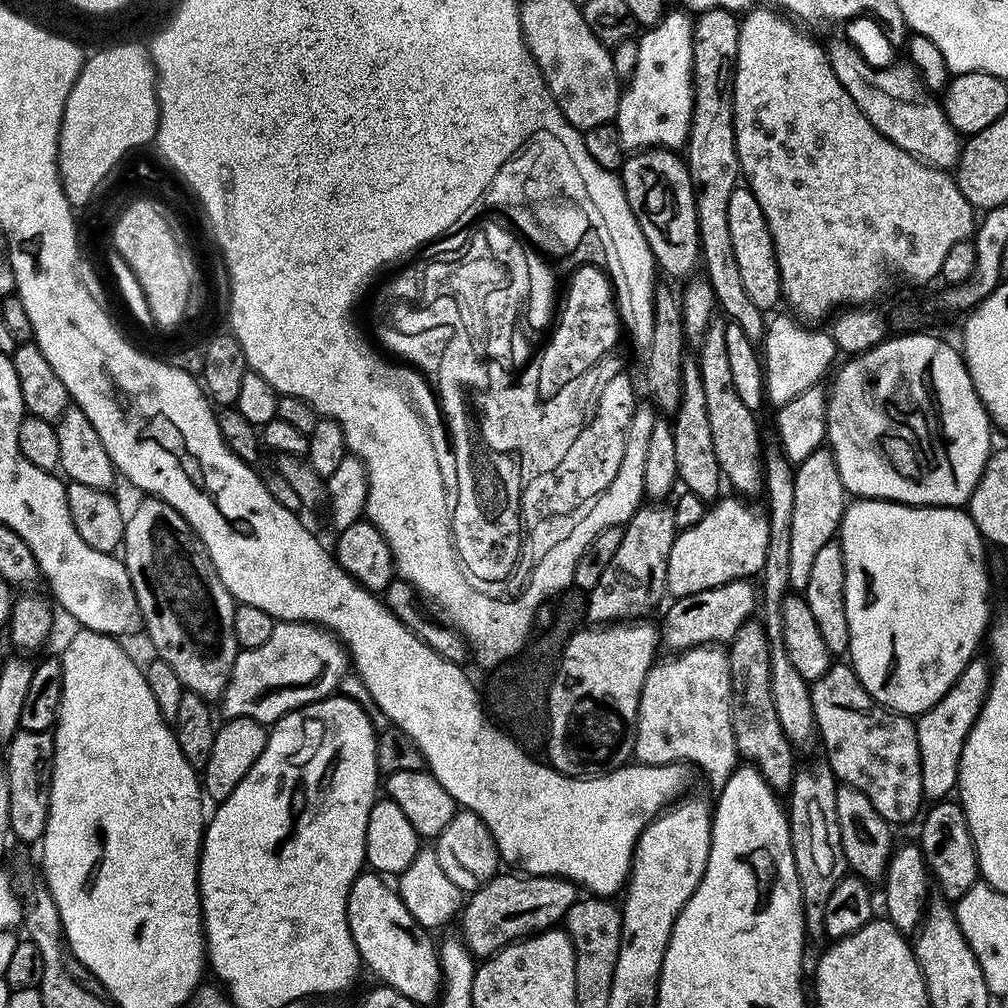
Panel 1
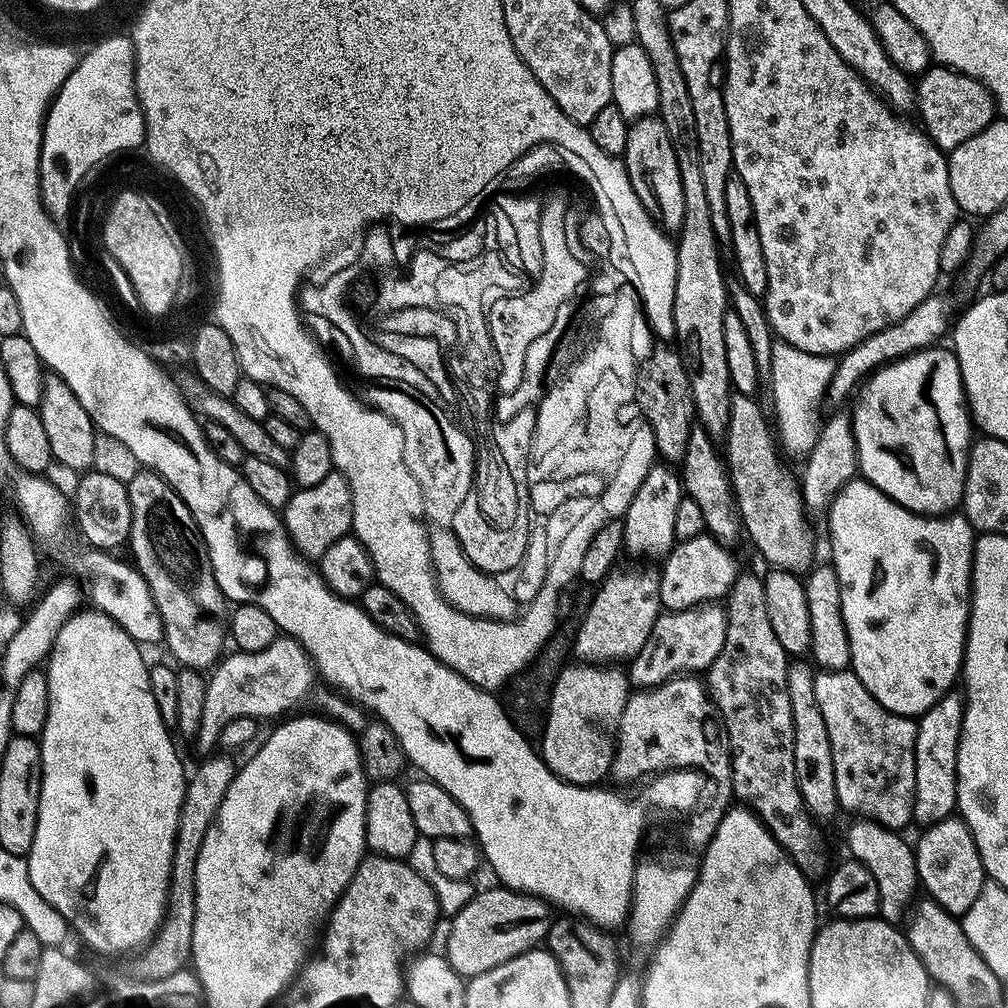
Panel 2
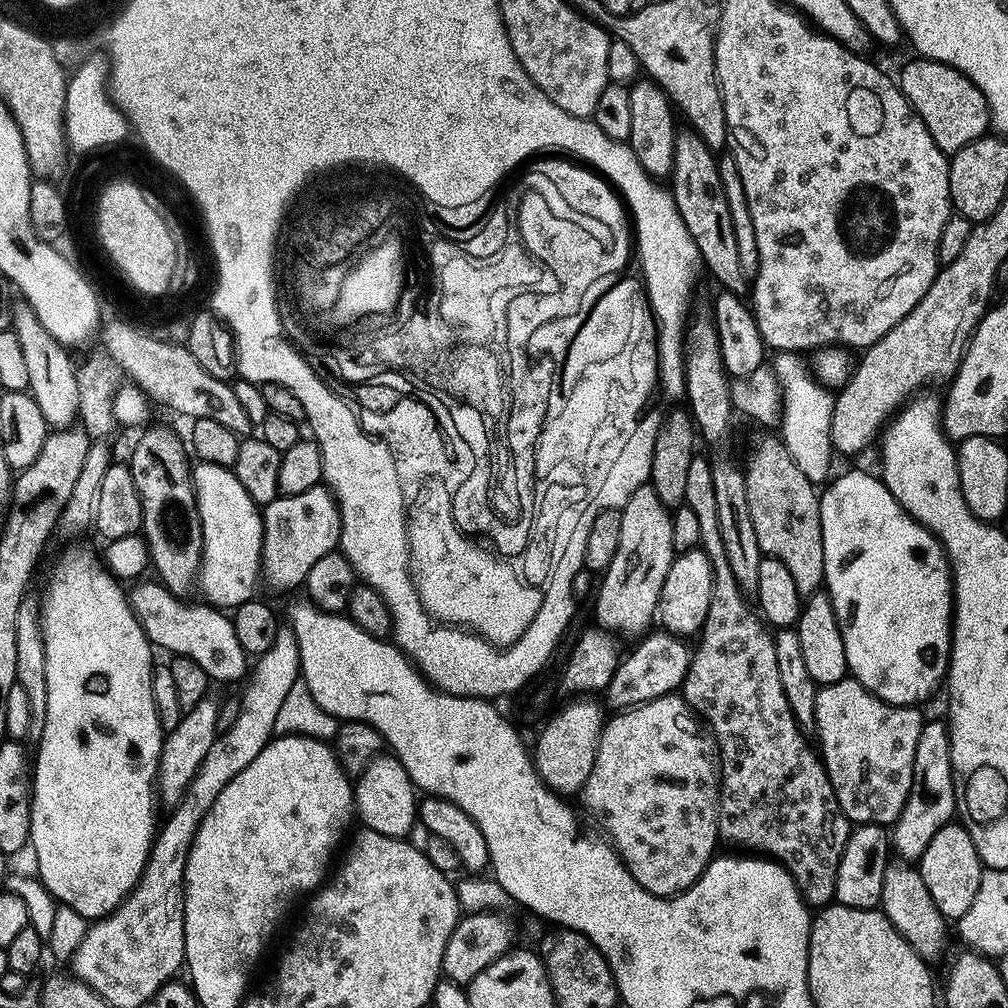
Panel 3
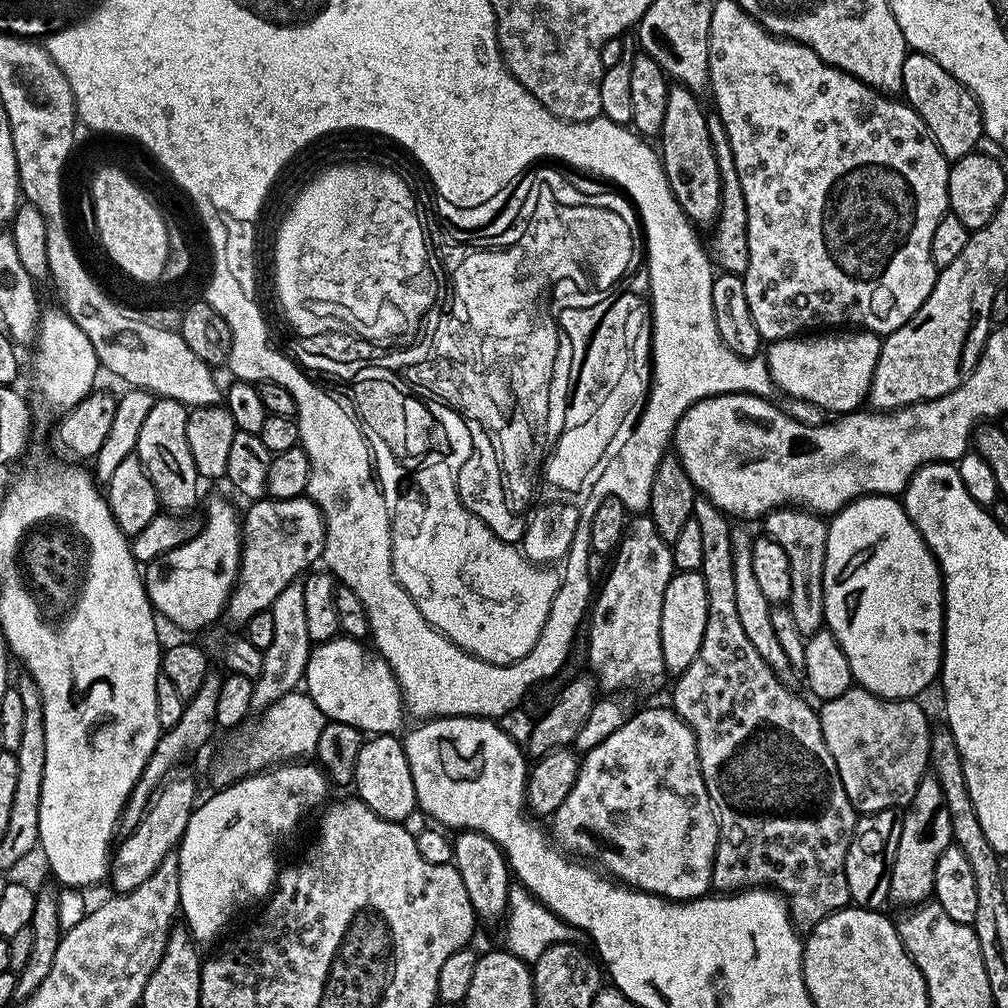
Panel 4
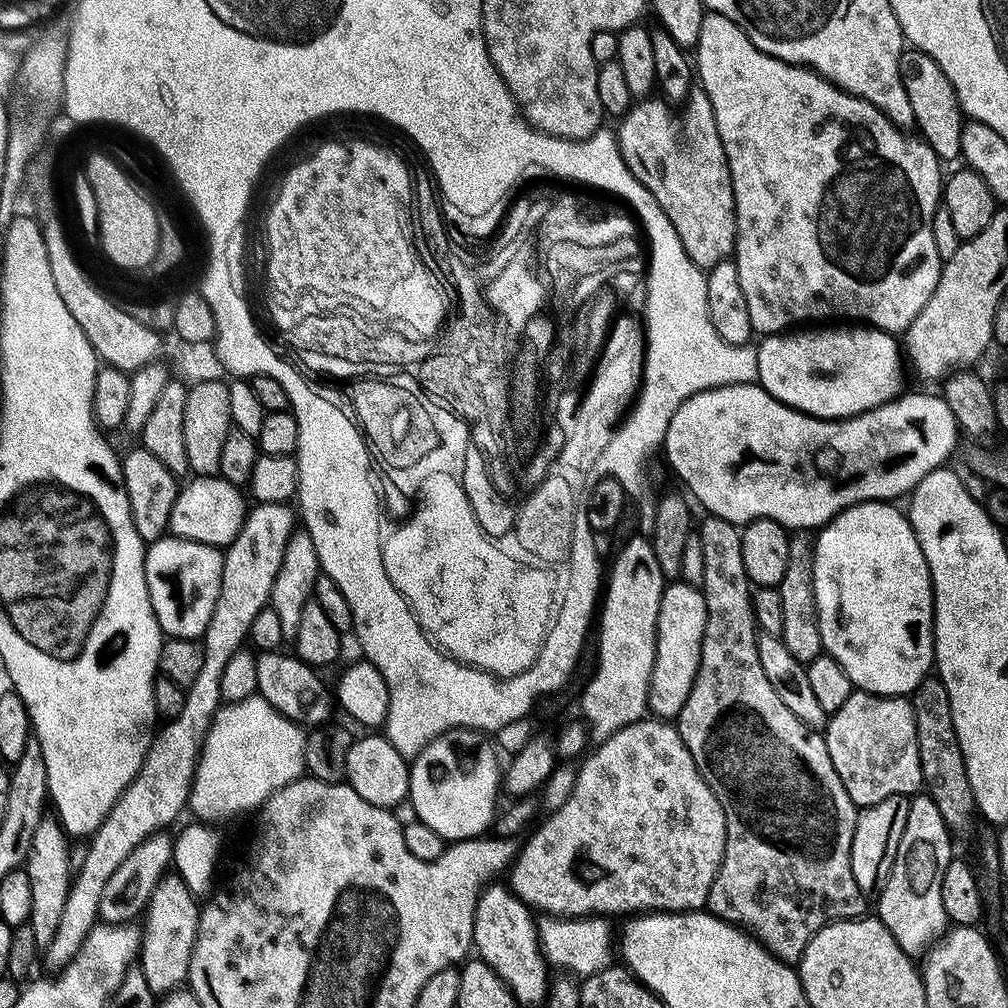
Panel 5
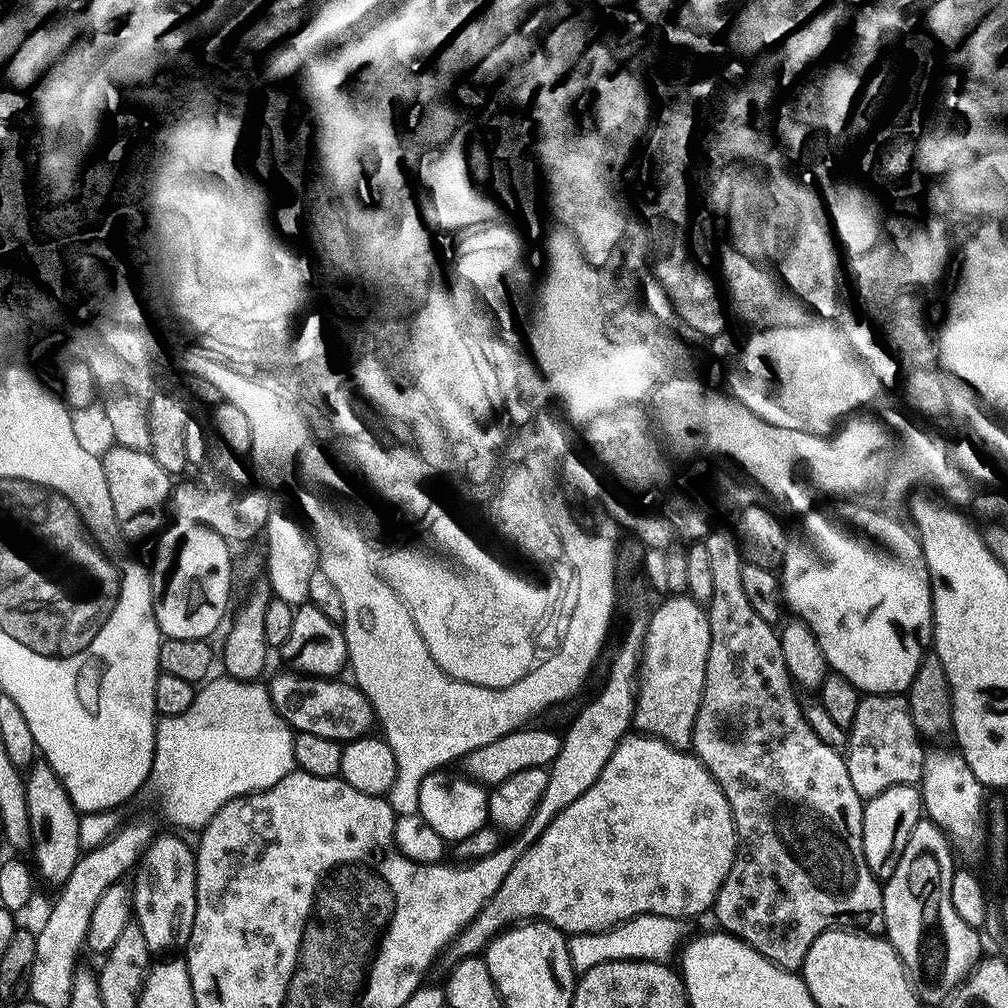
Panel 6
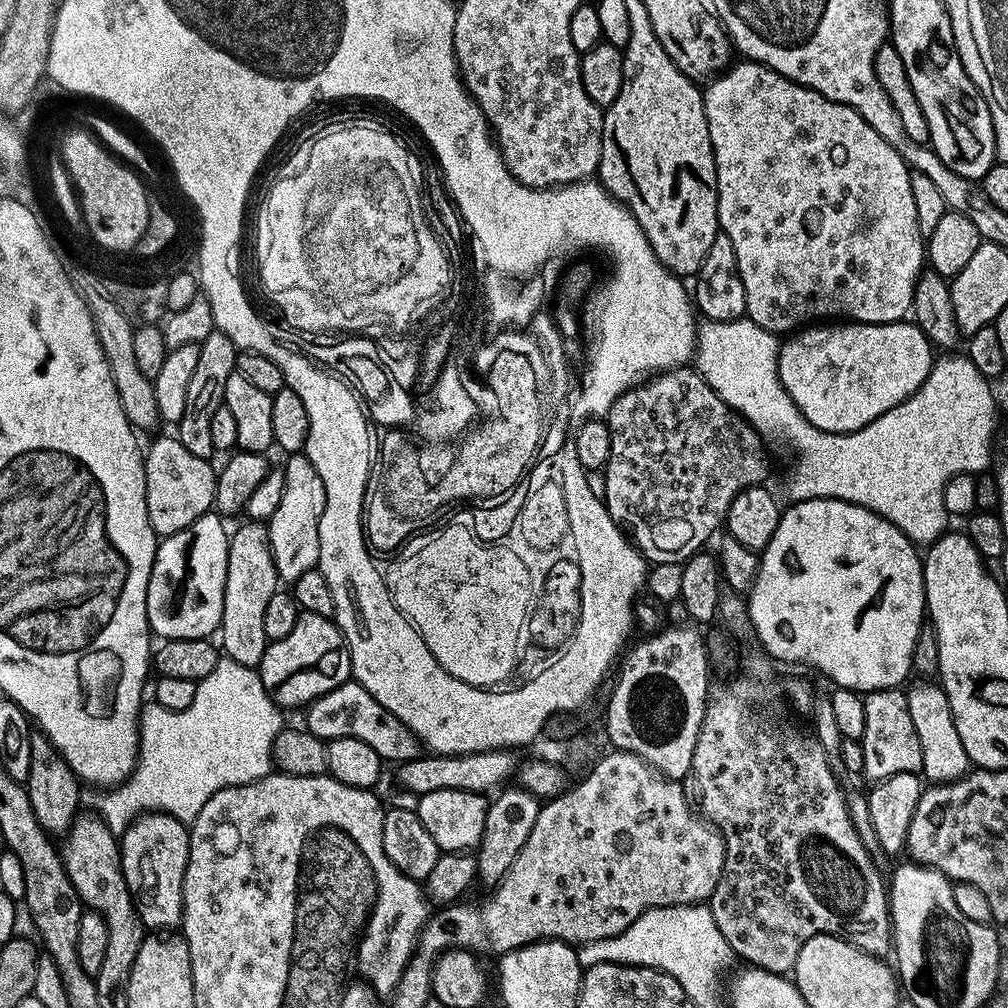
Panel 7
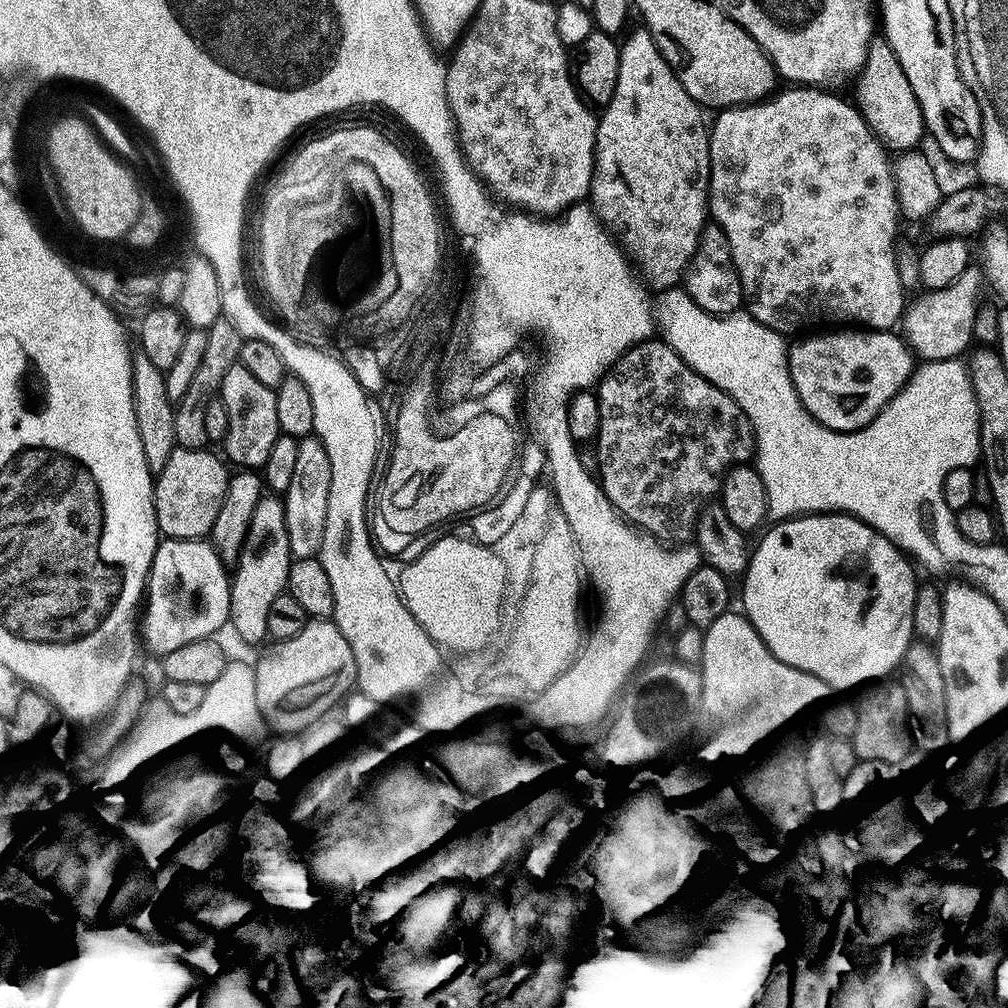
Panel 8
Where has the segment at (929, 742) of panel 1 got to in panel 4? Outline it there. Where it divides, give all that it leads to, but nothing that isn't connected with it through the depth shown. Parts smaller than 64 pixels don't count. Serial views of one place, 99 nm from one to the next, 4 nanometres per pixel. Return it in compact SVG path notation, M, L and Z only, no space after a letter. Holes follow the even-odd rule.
M926 774L922 782L918 782L918 790L902 816L902 834L898 838L898 850L894 854L890 878L891 899L906 904L904 906L916 906L927 901L932 896L938 858L942 858L942 850L946 850L952 843L950 810L944 804L942 786L938 784L935 776Z

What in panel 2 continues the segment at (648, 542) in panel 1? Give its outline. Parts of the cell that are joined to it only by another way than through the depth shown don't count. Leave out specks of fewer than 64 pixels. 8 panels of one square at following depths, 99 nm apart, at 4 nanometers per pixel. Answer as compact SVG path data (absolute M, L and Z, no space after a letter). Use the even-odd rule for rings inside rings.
M628 562L628 564L623 568L623 566L617 566L612 569L609 576L606 577L604 581L593 591L592 601L590 602L590 610L586 610L586 614L582 618L582 622L578 626L576 631L576 641L572 643L572 651L574 653L575 659L577 661L586 664L602 664L605 666L611 665L613 662L630 662L638 654L638 650L642 650L642 646L646 646L646 638L650 638L650 630L654 630L654 622L660 617L662 611L662 605L660 602L660 568L654 566L651 568L651 563L648 562Z

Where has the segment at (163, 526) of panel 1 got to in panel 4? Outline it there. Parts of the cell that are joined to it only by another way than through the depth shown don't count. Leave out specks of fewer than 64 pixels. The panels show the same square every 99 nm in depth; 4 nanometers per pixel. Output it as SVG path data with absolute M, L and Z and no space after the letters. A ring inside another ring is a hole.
M157 399L152 405L142 430L138 430L138 442L134 455L140 459L142 466L161 505L169 513L188 512L196 504L196 467L194 457L190 455L190 445L186 443L186 422L189 409L177 400Z

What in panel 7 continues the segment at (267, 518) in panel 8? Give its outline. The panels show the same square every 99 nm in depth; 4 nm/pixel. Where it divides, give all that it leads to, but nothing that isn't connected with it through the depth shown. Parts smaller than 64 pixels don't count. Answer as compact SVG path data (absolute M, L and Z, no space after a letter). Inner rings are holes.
M248 520L245 523L229 537L220 646L227 659L247 668L256 668L268 645L264 628L267 603L278 591L280 579L273 564L267 525L263 521Z

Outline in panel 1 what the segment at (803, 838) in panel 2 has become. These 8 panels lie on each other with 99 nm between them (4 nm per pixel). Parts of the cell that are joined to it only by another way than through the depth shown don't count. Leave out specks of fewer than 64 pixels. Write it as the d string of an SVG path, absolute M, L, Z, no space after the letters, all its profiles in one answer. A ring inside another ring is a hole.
M756 618L745 622L730 642L727 653L732 675L732 725L737 753L760 771L773 792L787 793L792 786L794 745L783 732L775 710L771 694L771 650L763 623Z

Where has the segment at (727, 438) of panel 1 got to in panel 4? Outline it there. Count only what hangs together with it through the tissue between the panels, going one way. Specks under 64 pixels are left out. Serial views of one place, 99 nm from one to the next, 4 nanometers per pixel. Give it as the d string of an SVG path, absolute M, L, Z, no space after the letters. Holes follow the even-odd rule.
M800 506L773 508L763 517L763 531L786 553L790 562L790 598L786 606L794 623L805 638L825 627L824 622L824 571L826 570L826 542L828 524L823 515Z

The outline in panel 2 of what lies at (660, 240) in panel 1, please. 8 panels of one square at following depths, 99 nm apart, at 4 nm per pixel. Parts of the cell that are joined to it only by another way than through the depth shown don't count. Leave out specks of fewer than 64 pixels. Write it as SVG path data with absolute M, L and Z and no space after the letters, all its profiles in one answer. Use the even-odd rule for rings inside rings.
M659 115L644 116L641 120L629 123L622 159L628 171L630 186L634 186L634 194L638 194L644 209L661 228L672 234L679 233L686 210L682 174L678 172L678 158L674 158L674 142L670 142L670 133Z

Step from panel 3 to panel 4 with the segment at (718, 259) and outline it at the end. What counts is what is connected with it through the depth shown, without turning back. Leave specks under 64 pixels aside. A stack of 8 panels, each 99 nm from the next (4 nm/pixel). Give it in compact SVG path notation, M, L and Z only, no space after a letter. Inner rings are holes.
M669 85L663 130L660 131L659 139L662 142L662 146L660 145L661 164L664 167L664 173L667 174L675 200L682 206L689 221L701 226L700 224L708 223L711 225L719 217L720 207L723 204L723 184L718 170L716 151L713 150L709 134L708 116L706 112L703 112L698 100L699 97L684 85Z

